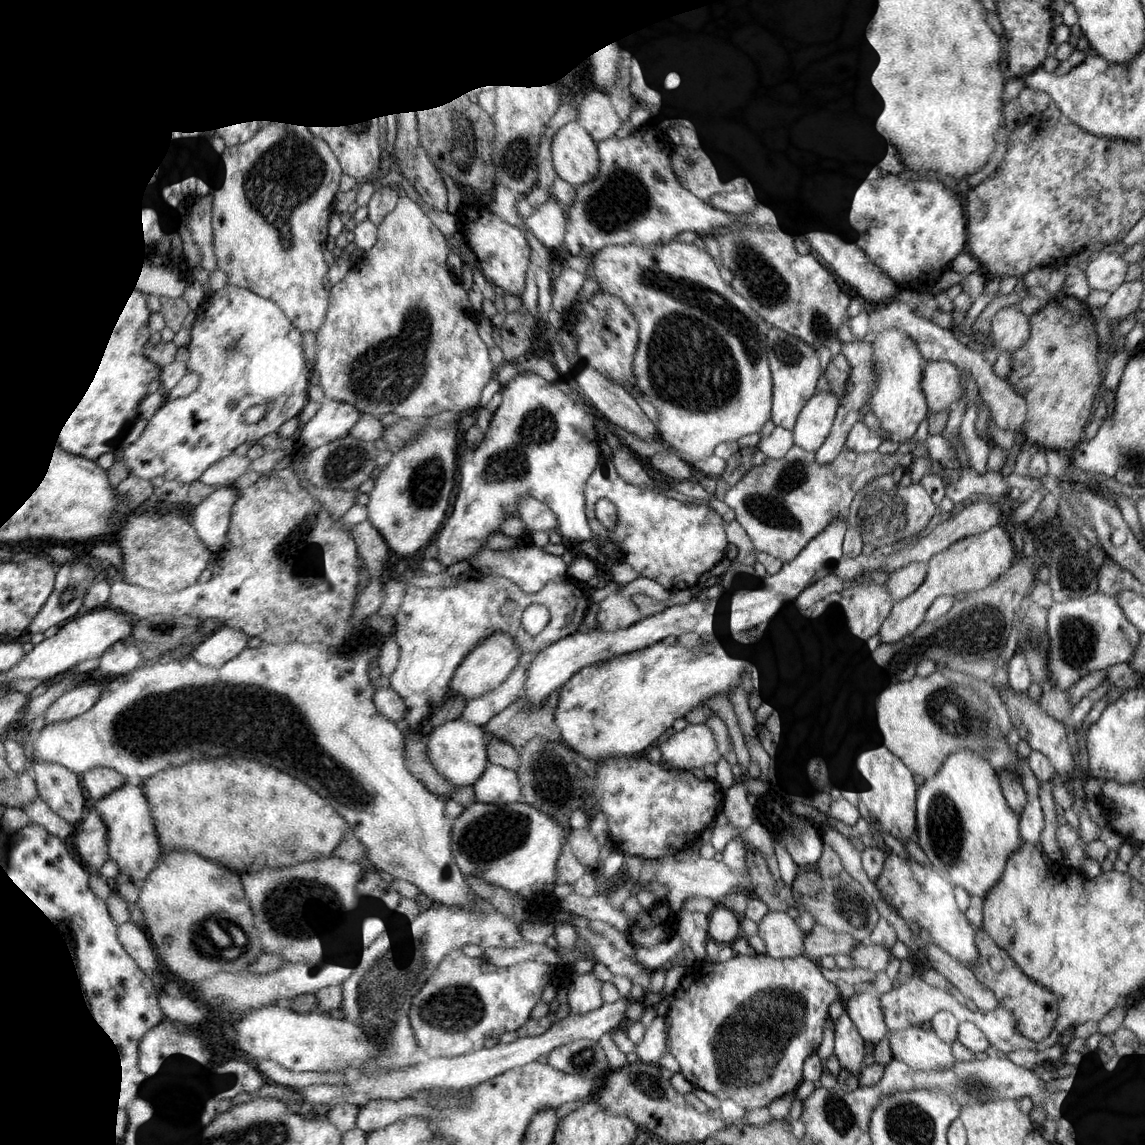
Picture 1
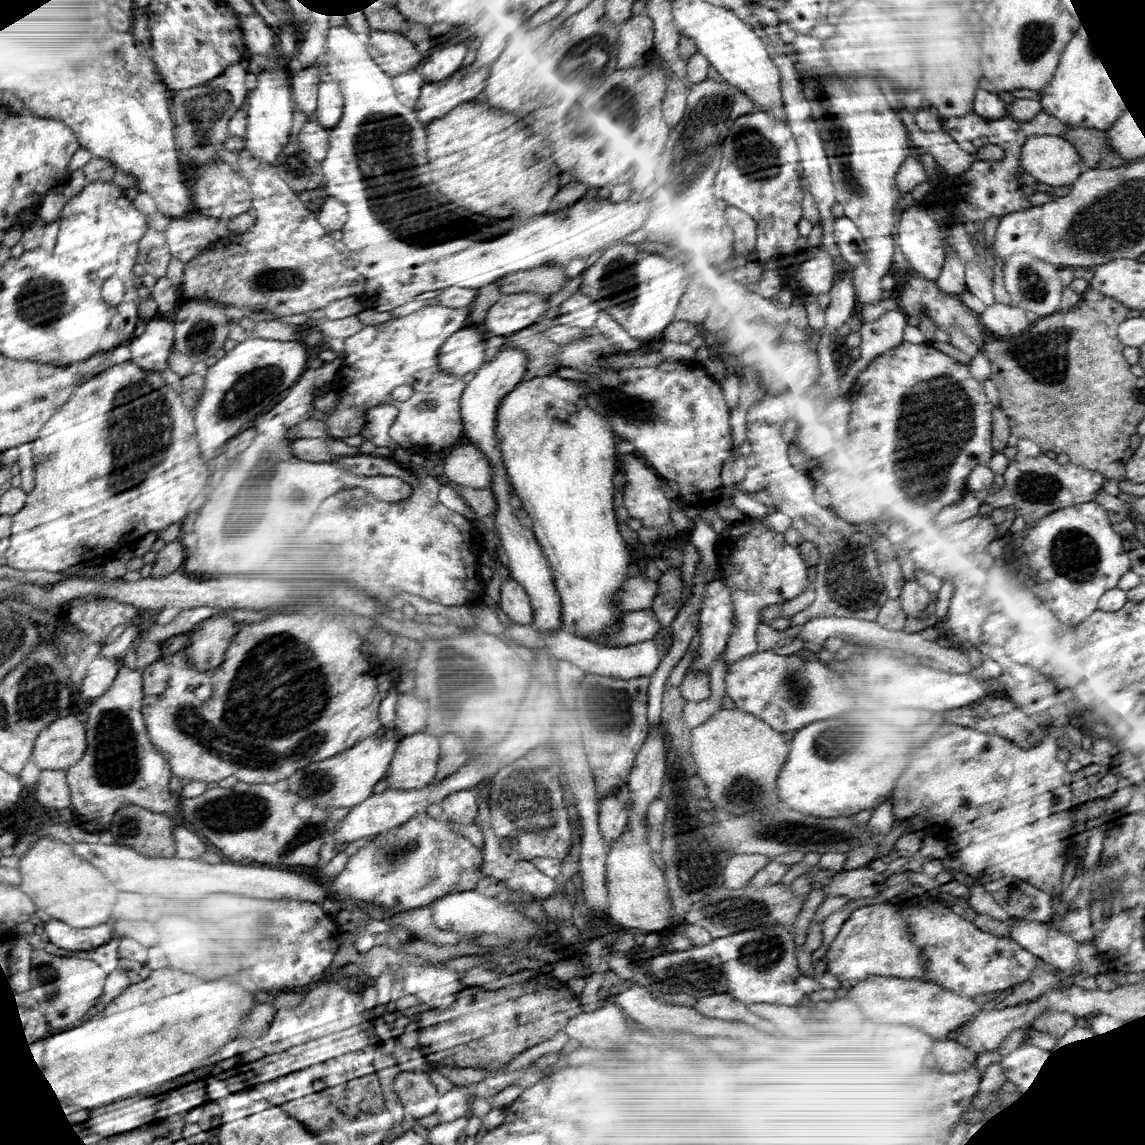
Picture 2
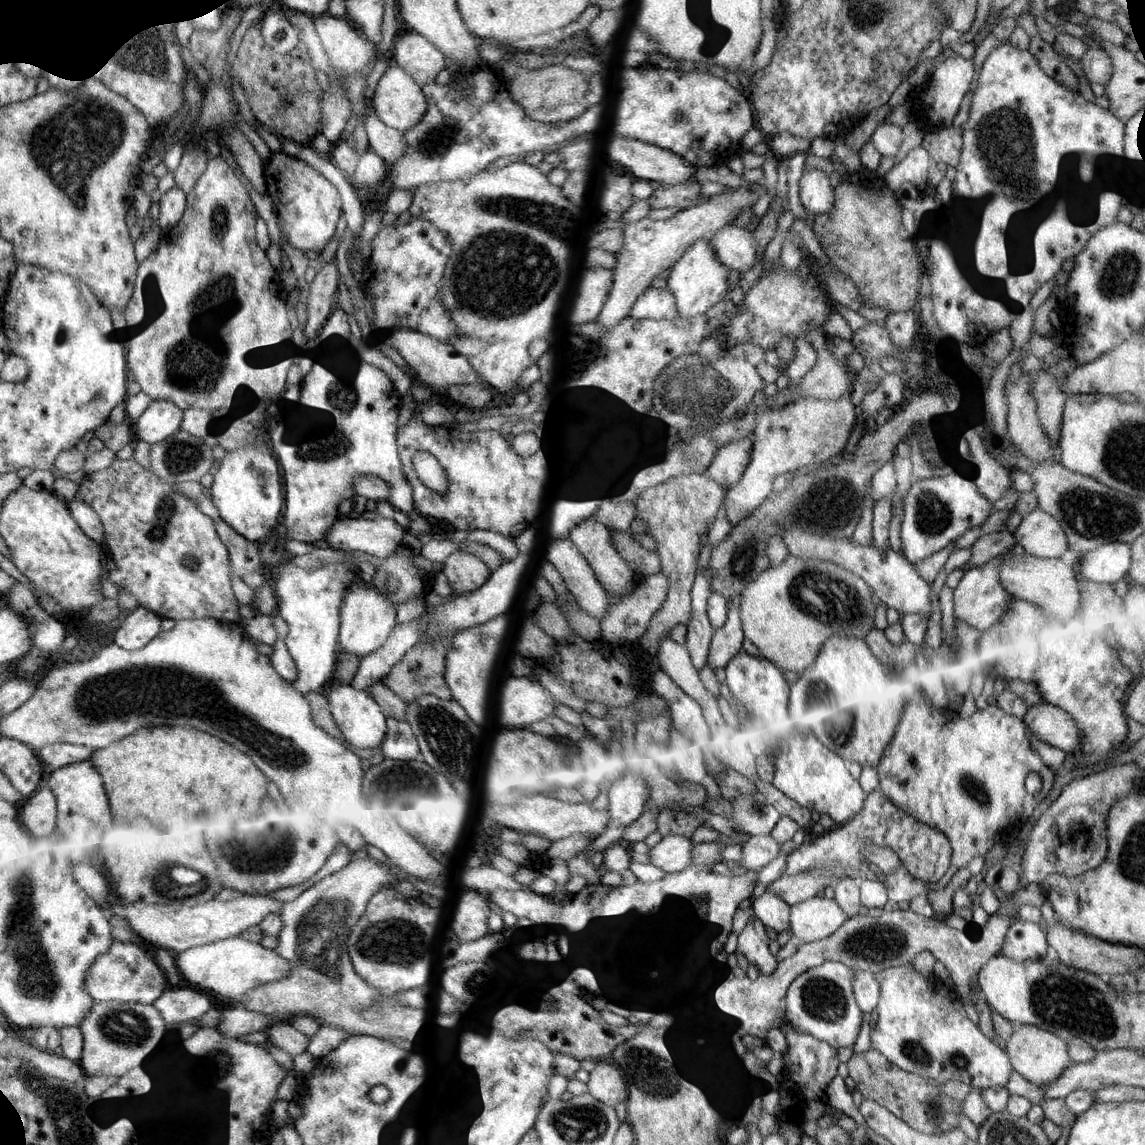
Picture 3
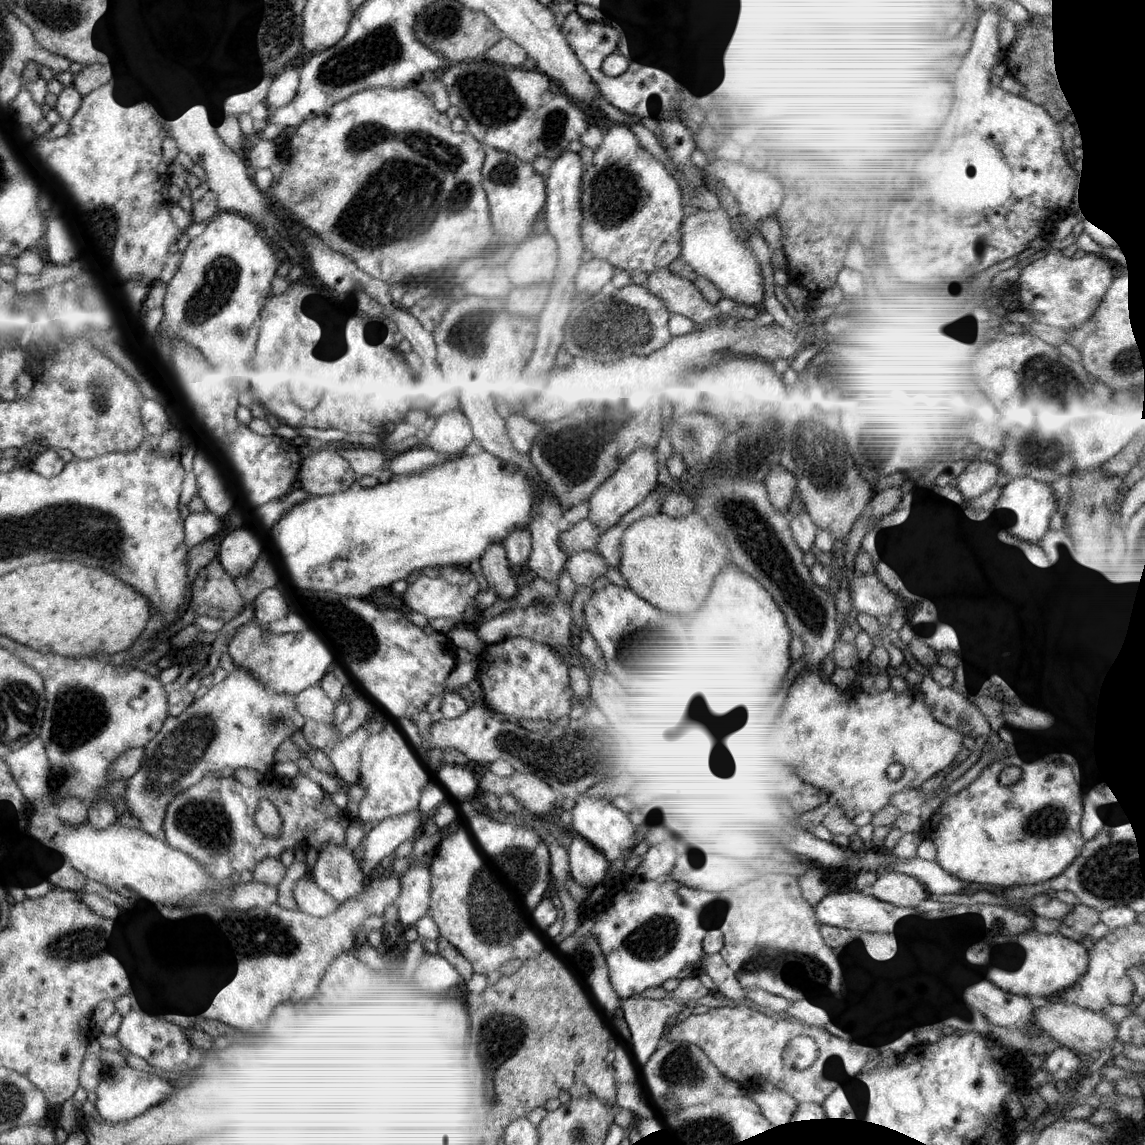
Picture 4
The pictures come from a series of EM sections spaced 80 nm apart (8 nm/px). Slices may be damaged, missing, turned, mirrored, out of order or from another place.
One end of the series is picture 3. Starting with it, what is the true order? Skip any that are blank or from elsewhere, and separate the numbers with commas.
3, 1, 2, 4

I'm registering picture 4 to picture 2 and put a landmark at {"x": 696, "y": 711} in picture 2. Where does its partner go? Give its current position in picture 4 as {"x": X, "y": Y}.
{"x": 613, "y": 548}

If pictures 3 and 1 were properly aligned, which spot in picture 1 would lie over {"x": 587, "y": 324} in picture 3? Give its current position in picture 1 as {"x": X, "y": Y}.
{"x": 816, "y": 444}

